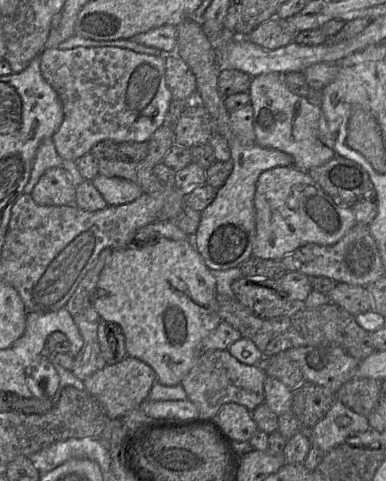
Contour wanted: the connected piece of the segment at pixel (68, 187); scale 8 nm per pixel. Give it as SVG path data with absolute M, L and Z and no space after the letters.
M54 167L44 172L30 196L43 206L74 205L76 187L62 167Z

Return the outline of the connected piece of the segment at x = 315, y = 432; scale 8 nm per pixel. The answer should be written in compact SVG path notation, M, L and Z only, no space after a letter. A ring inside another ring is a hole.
M336 399L325 417L312 429L311 446L328 452L350 436L369 429L367 417L354 412Z

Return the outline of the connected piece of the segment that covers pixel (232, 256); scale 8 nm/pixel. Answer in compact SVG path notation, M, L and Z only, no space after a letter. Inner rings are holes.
M233 135L227 139L231 149L233 170L215 199L203 211L199 226L193 235L189 235L190 243L196 248L210 270L228 270L239 267L252 257L256 237L256 218L254 197L256 184L260 174L275 167L294 166L293 157L282 151L264 148L257 144L244 146Z

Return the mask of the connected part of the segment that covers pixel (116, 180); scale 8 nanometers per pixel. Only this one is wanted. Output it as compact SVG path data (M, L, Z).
M98 174L91 182L109 206L128 204L144 193L134 182L119 177Z

